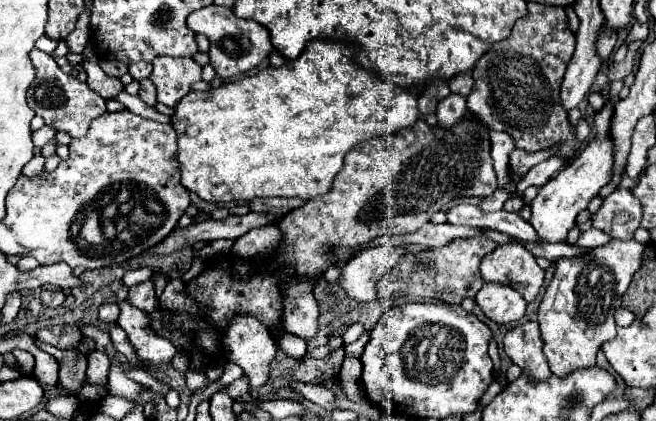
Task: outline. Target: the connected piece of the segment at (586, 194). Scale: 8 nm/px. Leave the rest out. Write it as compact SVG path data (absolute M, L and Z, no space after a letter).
M607 101L607 105L595 113L595 137L589 139L587 147L573 157L561 171L557 177L553 177L551 181L547 181L539 195L531 201L531 225L535 227L535 231L539 233L541 239L545 239L547 243L557 243L557 241L565 241L567 239L567 231L575 225L577 215L587 209L589 201L593 197L599 195L599 191L611 183L613 177L613 163L615 163L615 143L611 141L611 117L613 117L613 109L615 103Z

